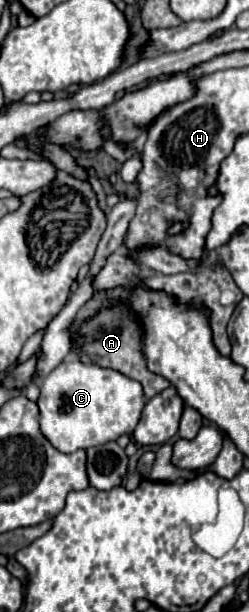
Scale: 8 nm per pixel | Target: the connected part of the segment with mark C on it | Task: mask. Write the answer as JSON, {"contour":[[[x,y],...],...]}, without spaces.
{"contour":[[[67,358],[63,360],[43,382],[41,382],[41,396],[37,400],[39,412],[41,412],[41,432],[43,436],[59,450],[59,452],[75,452],[85,450],[91,446],[99,446],[111,440],[117,440],[119,436],[127,434],[131,436],[135,426],[139,424],[141,410],[145,406],[143,400],[143,388],[137,380],[131,380],[123,376],[121,372],[113,372],[107,368],[97,368],[95,364],[83,364],[81,360]]]}

